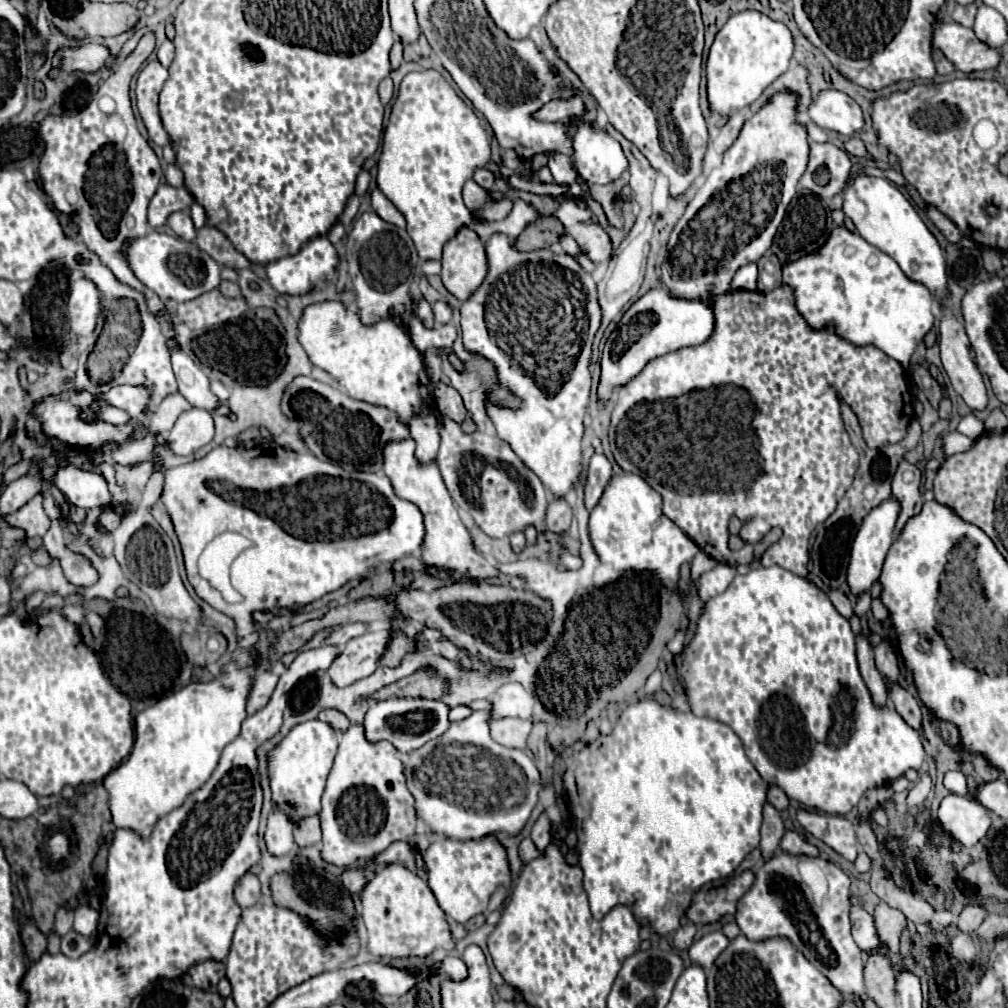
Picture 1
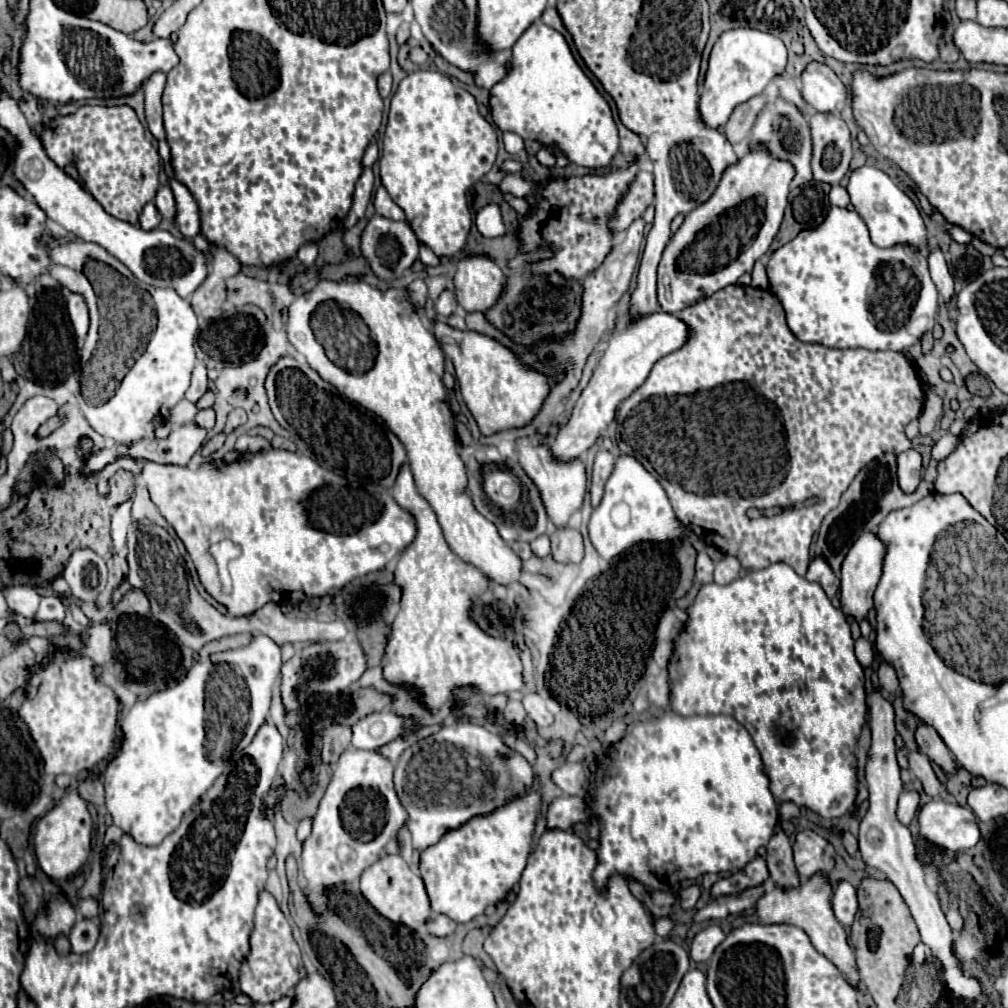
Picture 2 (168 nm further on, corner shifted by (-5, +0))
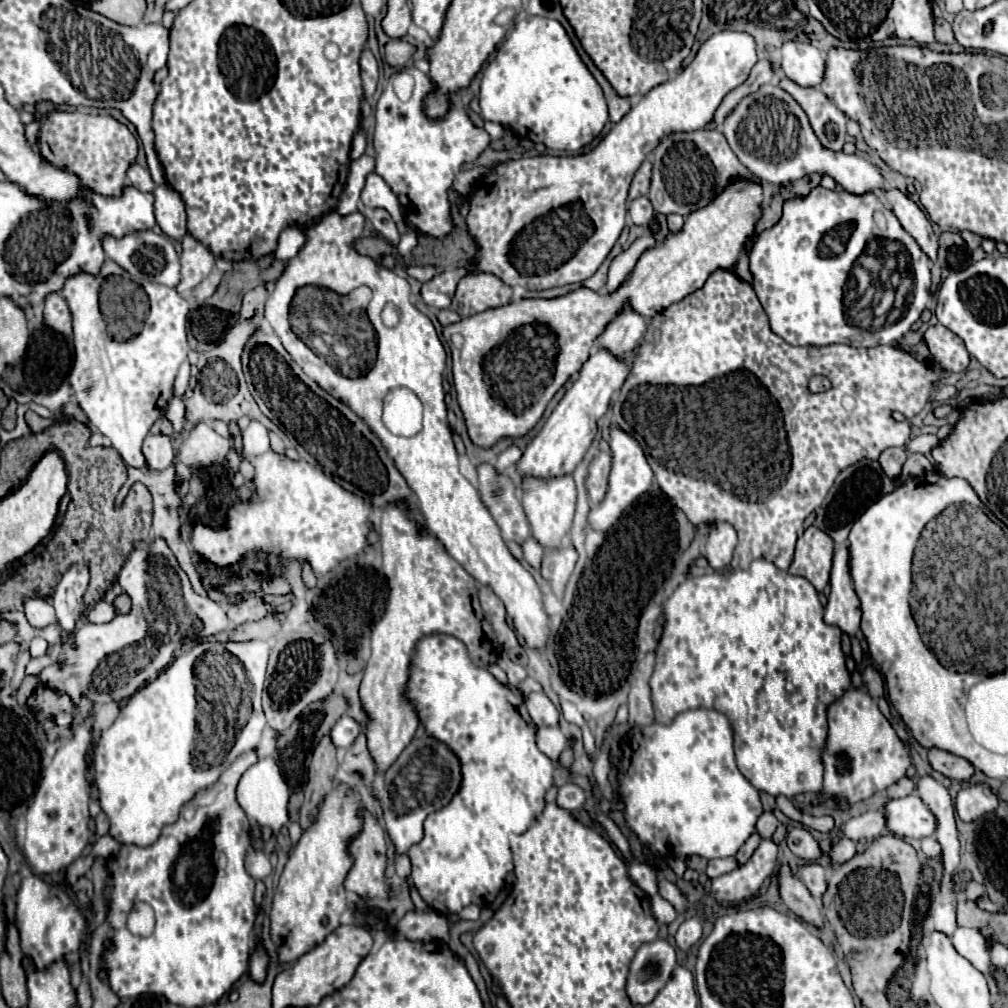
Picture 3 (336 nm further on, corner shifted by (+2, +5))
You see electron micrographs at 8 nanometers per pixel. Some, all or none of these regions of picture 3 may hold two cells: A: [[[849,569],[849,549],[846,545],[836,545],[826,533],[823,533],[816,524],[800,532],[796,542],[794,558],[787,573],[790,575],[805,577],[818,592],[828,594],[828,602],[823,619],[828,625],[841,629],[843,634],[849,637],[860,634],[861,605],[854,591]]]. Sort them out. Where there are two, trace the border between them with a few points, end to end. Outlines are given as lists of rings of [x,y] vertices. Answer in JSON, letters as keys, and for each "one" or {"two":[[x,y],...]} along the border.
{"A":{"two":[[836,545],[832,555],[827,590]]}}

